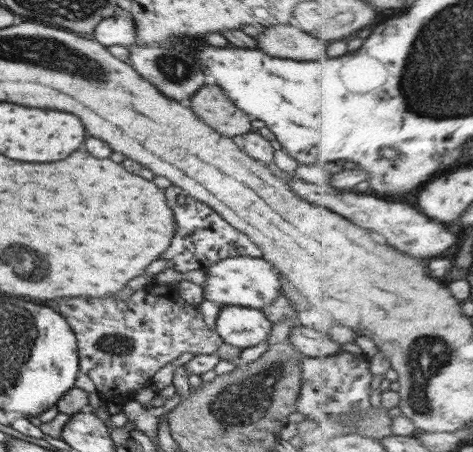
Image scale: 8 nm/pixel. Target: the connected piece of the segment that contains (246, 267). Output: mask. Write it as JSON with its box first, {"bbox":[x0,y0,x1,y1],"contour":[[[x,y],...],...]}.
{"bbox":[203,257,282,310],"contour":[[[227,257],[203,269],[206,273],[203,299],[224,306],[242,306],[262,310],[282,295],[280,274],[276,267],[263,257]]]}

